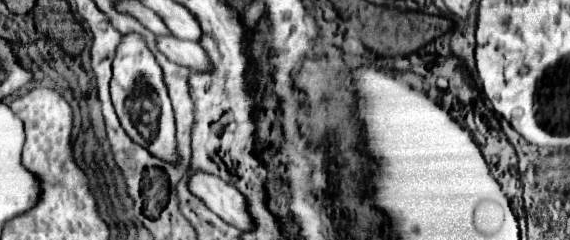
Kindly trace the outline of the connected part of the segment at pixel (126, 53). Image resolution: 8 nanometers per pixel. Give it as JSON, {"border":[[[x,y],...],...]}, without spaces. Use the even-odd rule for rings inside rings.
{"border":[[[125,33],[115,51],[113,61],[113,79],[111,79],[111,99],[121,121],[121,127],[127,135],[143,145],[153,155],[177,163],[175,151],[175,121],[171,99],[167,95],[167,85],[163,81],[163,69],[155,61],[155,55],[149,51],[147,41],[139,33]]]}

